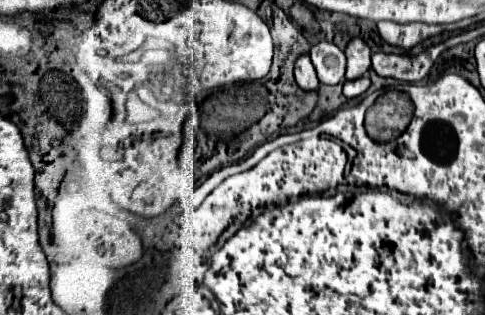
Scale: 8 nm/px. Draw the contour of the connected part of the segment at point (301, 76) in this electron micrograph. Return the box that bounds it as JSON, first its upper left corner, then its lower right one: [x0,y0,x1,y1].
[295,53,319,91]

